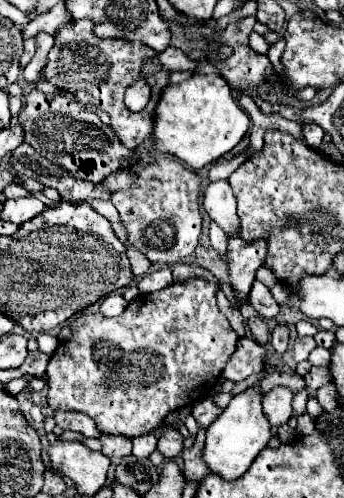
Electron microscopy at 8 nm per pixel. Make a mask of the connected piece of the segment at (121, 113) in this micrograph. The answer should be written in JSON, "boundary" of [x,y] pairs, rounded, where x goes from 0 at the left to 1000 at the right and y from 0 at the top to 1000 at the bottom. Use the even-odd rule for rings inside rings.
{"boundary":[[[206,40],[166,56],[160,92],[142,104],[119,149],[125,161],[148,165],[166,181],[201,185],[230,205],[288,213],[299,225],[311,225],[328,241],[328,261],[340,265],[352,289],[387,301],[445,265],[439,233],[462,205],[468,181],[491,169],[491,145],[451,145],[445,153],[422,153],[422,145],[410,145],[410,129],[422,129],[422,120],[445,120],[445,112],[456,108],[439,96],[422,96],[422,88],[404,80],[294,80],[270,72],[265,40]],[[404,157],[433,165],[439,201],[410,225],[375,225],[358,209],[358,189],[363,177]]]}

